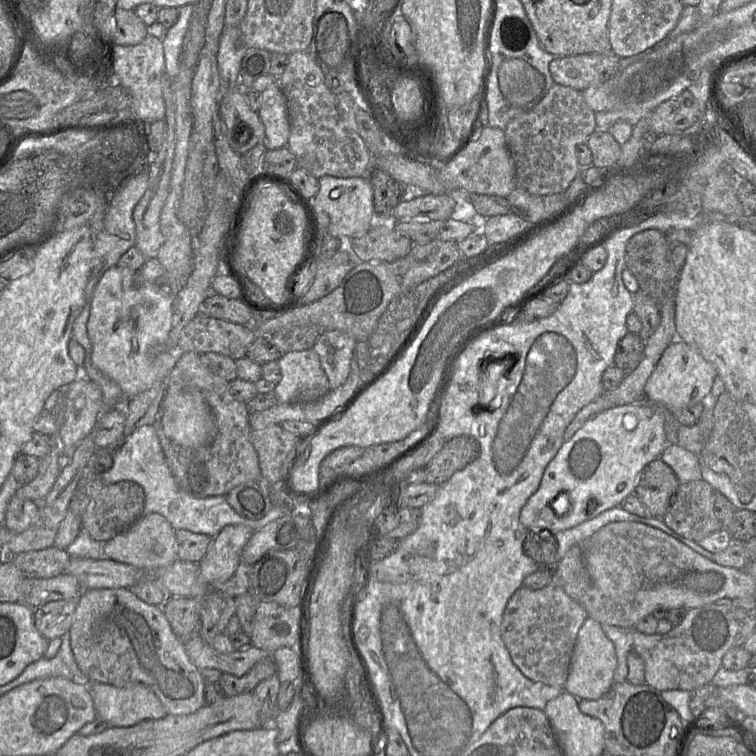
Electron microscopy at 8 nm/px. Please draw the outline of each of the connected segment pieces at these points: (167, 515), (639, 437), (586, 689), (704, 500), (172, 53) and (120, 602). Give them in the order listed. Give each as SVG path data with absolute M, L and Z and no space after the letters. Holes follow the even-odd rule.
M144 425L136 429L112 451L112 458L113 465L102 474L103 481L106 484L114 484L129 480L138 484L145 494L142 516L160 514L174 530L188 530L211 538L217 536L227 525L245 525L255 532L269 522L291 513L294 508L273 506L263 518L252 520L239 515L227 502L225 496L195 498L188 495L179 488L171 473L154 426Z
M640 401L611 407L588 419L562 444L547 465L539 488L522 507L519 518L525 528L531 531L549 530L554 535L590 520L605 510L618 507L626 496L634 493L644 468L658 459L668 444L663 407ZM561 493L568 495L571 507L566 514L557 515L550 504Z
M588 617L577 635L564 690L578 700L596 700L613 685L616 668L617 658L613 642L605 635L601 624Z
M703 478L680 483L668 511L662 517L664 523L677 534L698 542L723 528L714 511L715 489Z
M194 4L178 7L177 22L166 29L158 20L147 26L147 33L162 40L167 74L175 78L179 72L183 41L194 11Z
M130 589L84 590L77 600L68 633L75 661L91 682L116 687L143 685L159 698L167 715L188 715L204 707L204 682L199 670L191 663L183 642L173 633L162 610L141 601Z

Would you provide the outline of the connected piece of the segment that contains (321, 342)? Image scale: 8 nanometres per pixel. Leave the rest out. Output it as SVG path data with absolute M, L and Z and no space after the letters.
M332 330L321 333L313 350L318 354L330 390L342 386L350 373L357 341L348 334Z

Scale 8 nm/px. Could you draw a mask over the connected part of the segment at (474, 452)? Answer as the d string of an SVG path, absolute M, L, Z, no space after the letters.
M472 436L446 439L444 446L422 467L413 470L406 483L441 485L478 455L478 442Z

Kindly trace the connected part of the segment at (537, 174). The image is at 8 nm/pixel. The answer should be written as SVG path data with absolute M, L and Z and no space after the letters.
M554 83L532 110L512 119L504 129L514 163L516 188L540 196L564 193L579 174L576 148L595 129L595 112L585 102L582 92Z

